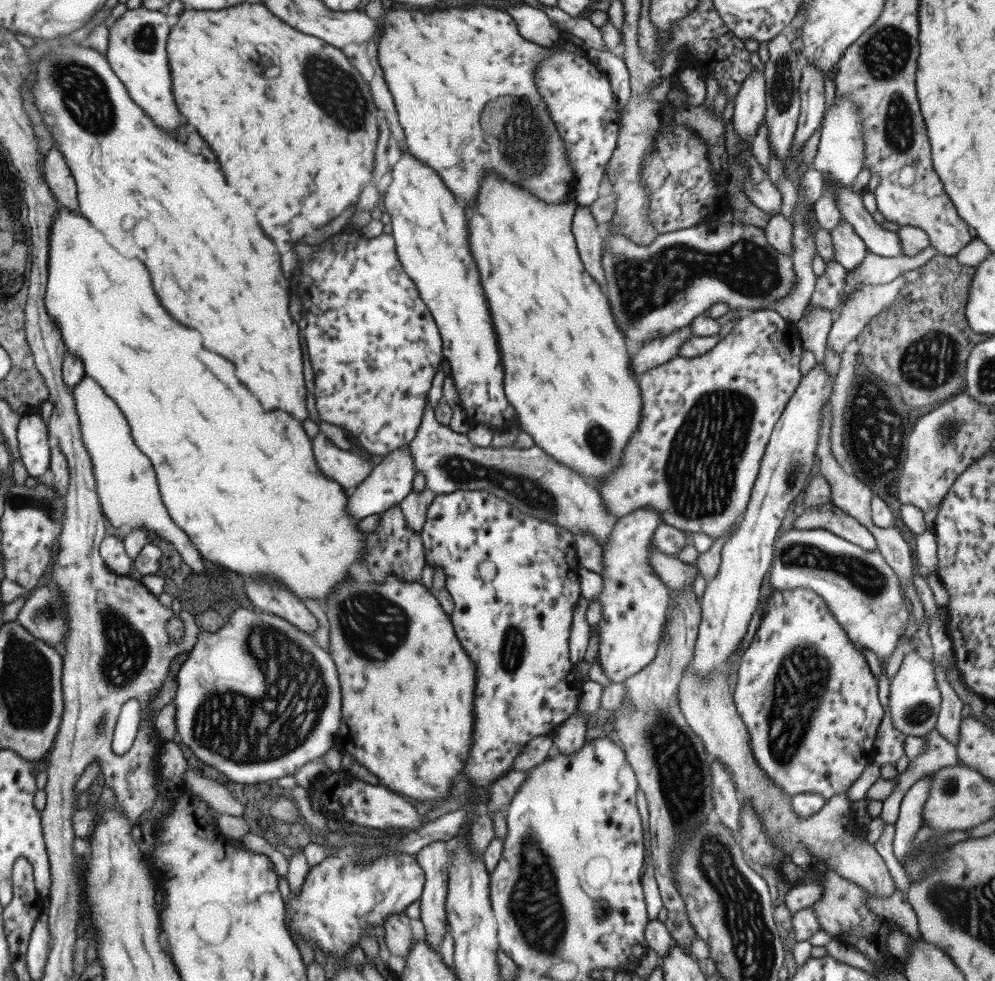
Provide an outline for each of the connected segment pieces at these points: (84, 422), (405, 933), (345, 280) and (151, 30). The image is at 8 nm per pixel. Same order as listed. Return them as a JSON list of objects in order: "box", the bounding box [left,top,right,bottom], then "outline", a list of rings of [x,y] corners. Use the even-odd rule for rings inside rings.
[{"box":[72,376,201,572],"outline":[[[88,376],[72,387],[72,403],[77,414],[80,439],[91,461],[95,493],[99,498],[103,517],[113,528],[124,529],[124,532],[134,528],[151,530],[159,539],[175,547],[181,560],[191,568],[191,572],[201,572],[201,556],[186,534],[167,515],[167,510],[161,503],[152,464],[134,445],[129,425],[119,407]]]},{"box":[381,913,416,960],"outline":[[[405,913],[390,914],[382,922],[381,928],[383,928],[382,940],[384,940],[389,952],[405,960],[412,942],[416,941],[409,927],[409,918]]]},{"box":[289,226,443,455],"outline":[[[345,226],[343,232],[335,233],[316,245],[297,244],[297,246],[293,246],[293,250],[297,254],[299,268],[293,275],[293,282],[289,282],[289,290],[293,290],[295,296],[299,298],[301,310],[307,320],[305,336],[302,337],[305,340],[307,358],[309,358],[309,364],[313,371],[314,404],[318,418],[346,430],[349,440],[369,454],[386,455],[392,450],[408,445],[417,432],[422,410],[427,402],[426,392],[431,388],[431,379],[435,376],[438,365],[443,361],[442,342],[433,317],[429,314],[425,303],[419,298],[416,286],[403,272],[397,258],[393,237],[390,234],[381,233],[366,239],[357,228]]]},{"box":[106,10,179,138],"outline":[[[125,10],[109,28],[106,62],[115,76],[124,84],[127,94],[149,117],[157,128],[165,130],[171,138],[177,138],[179,113],[171,94],[171,75],[165,45],[169,36],[167,18],[157,10]]]}]

